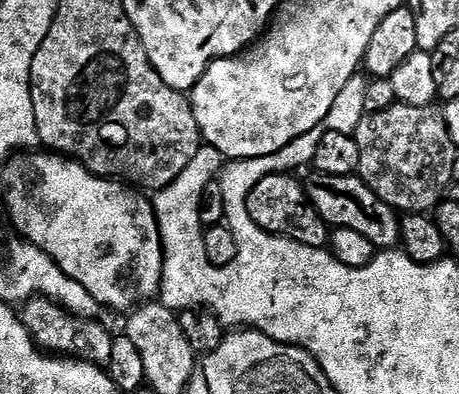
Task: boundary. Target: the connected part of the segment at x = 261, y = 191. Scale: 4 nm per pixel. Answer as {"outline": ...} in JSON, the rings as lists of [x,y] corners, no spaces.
{"outline":[[[281,173],[279,175],[267,175],[255,180],[252,186],[247,188],[246,209],[250,215],[250,221],[258,225],[271,235],[280,235],[283,239],[293,239],[302,245],[327,248],[330,243],[330,228],[327,221],[314,209],[314,205],[308,196],[307,186],[295,179],[295,174]]]}

